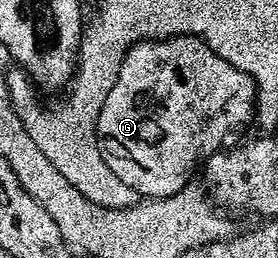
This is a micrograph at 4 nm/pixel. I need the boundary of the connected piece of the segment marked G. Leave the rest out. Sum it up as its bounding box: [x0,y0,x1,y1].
[95,35,255,199]

